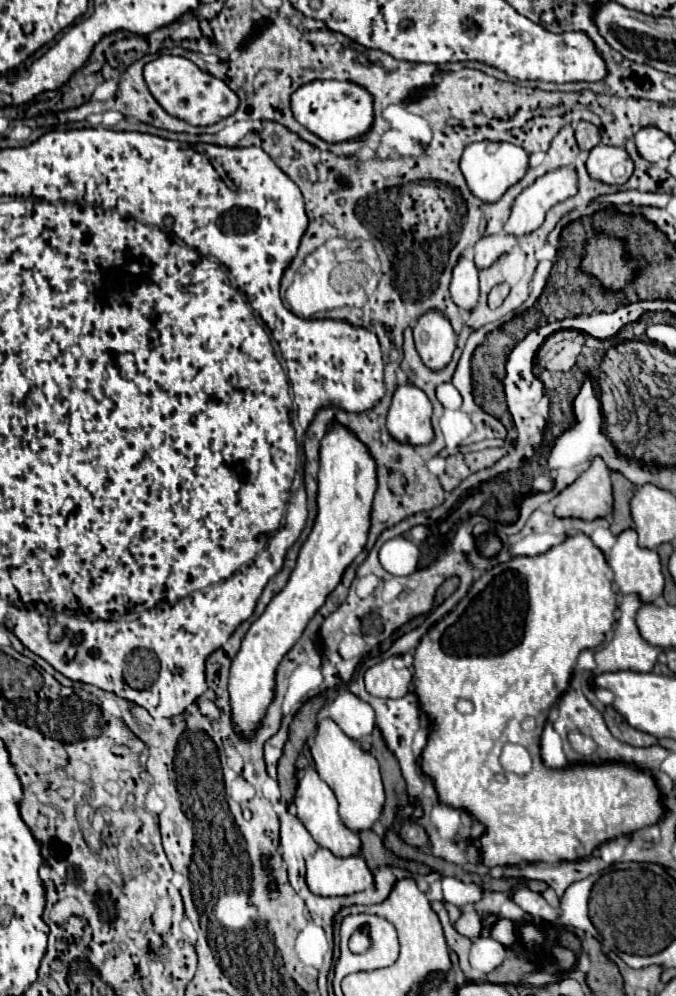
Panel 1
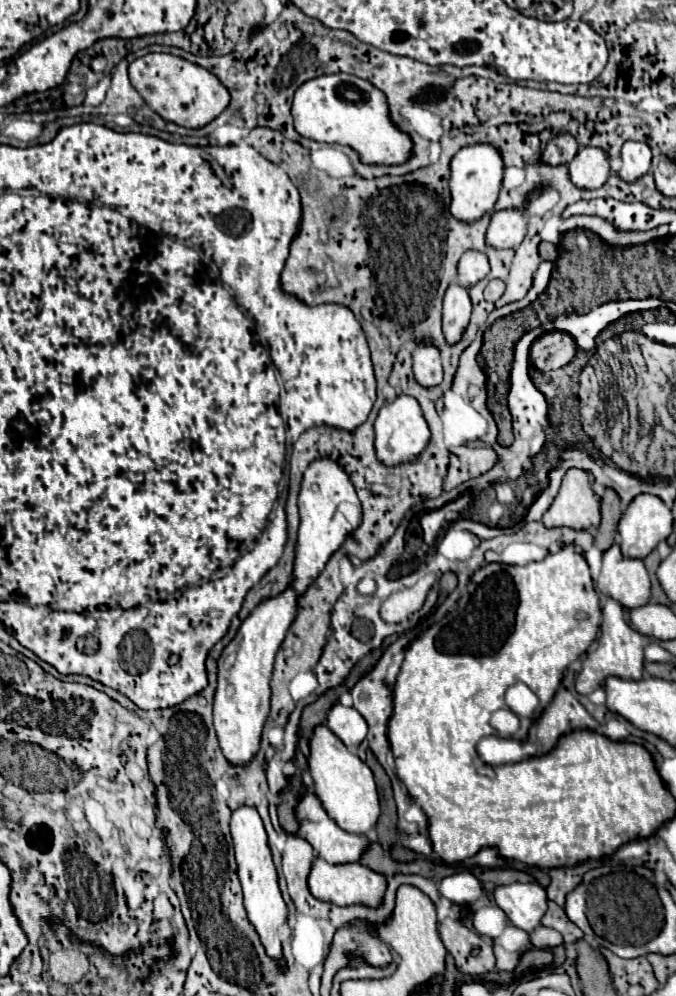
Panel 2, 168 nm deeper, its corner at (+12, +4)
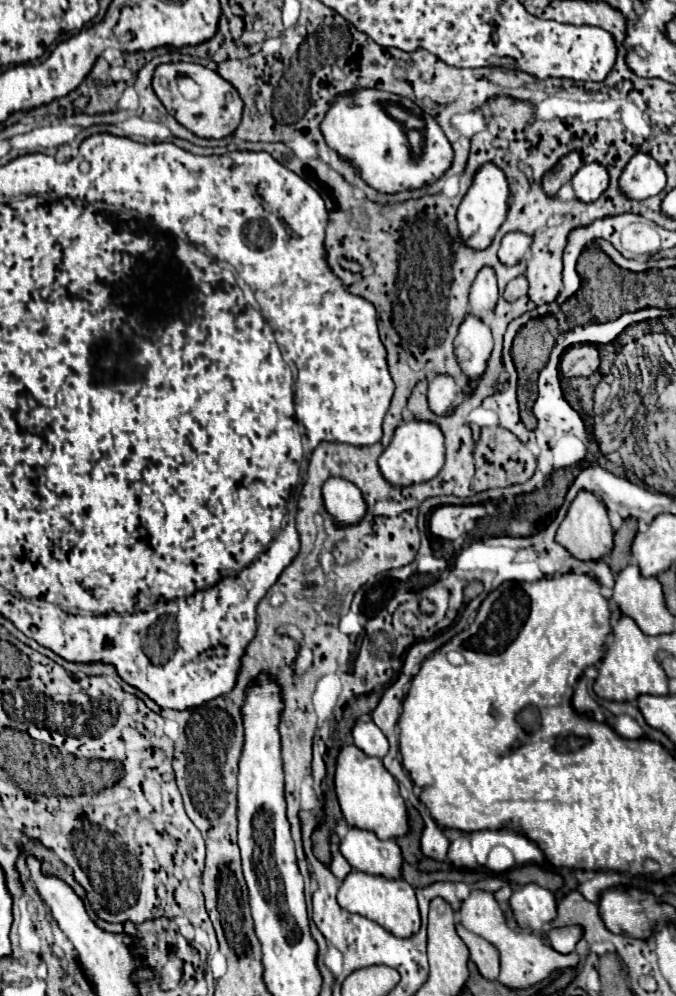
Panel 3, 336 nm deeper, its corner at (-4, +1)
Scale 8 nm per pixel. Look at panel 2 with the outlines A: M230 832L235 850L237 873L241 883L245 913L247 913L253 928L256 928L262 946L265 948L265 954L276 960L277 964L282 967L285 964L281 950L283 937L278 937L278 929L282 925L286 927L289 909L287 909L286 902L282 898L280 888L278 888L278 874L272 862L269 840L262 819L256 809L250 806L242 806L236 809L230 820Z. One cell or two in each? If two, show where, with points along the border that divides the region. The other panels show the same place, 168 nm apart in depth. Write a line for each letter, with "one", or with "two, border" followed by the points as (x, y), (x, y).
A: one

